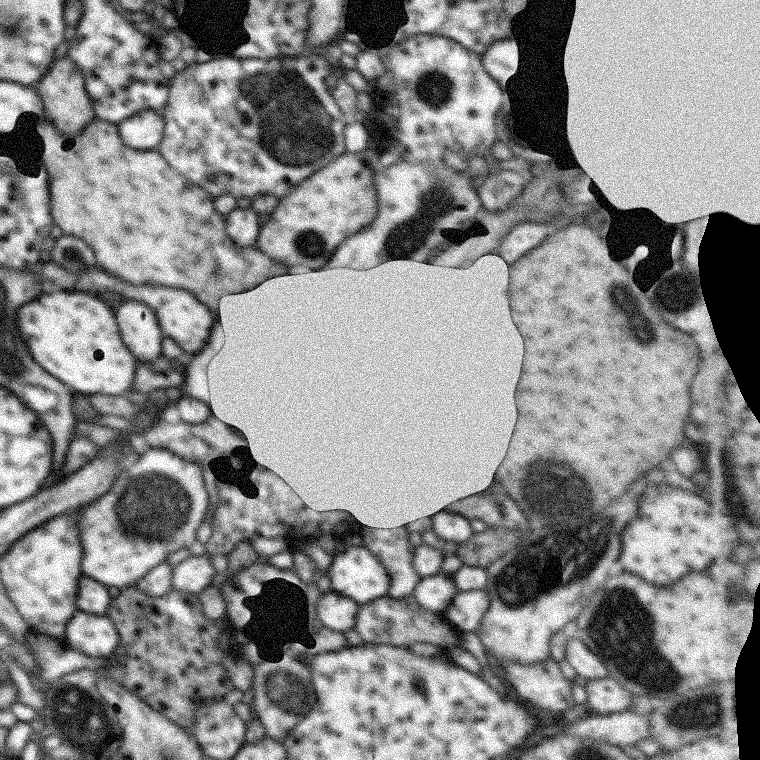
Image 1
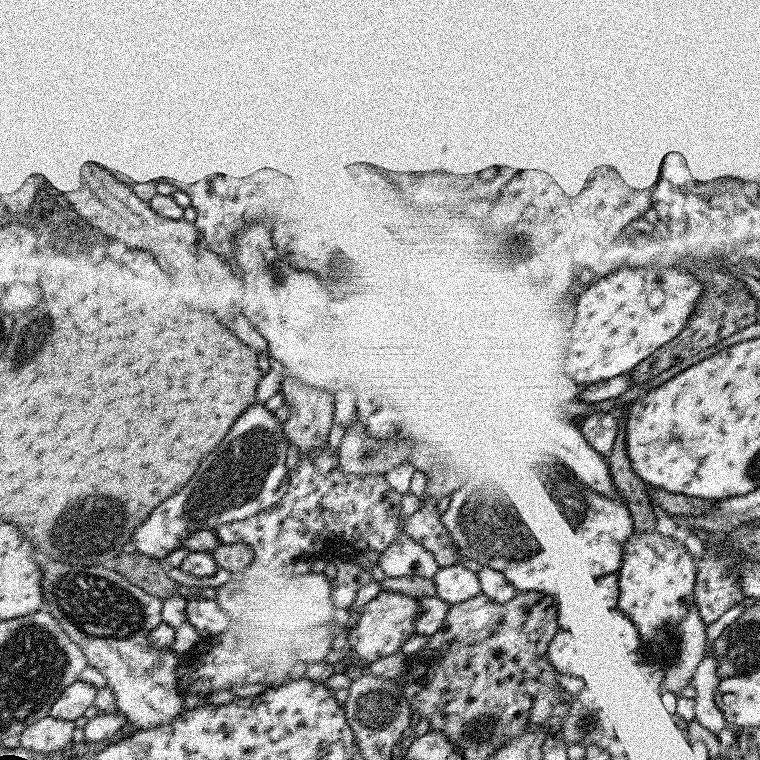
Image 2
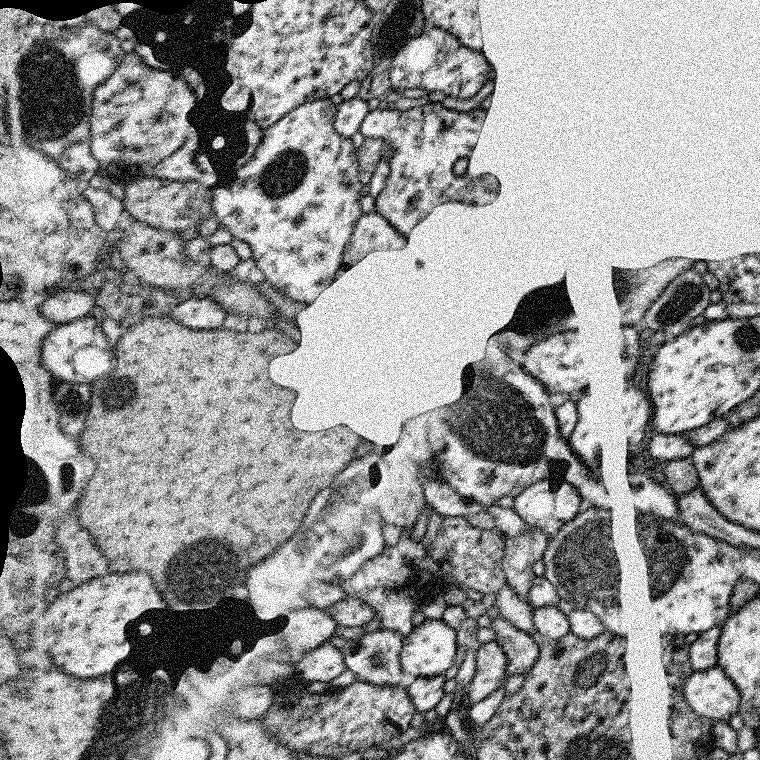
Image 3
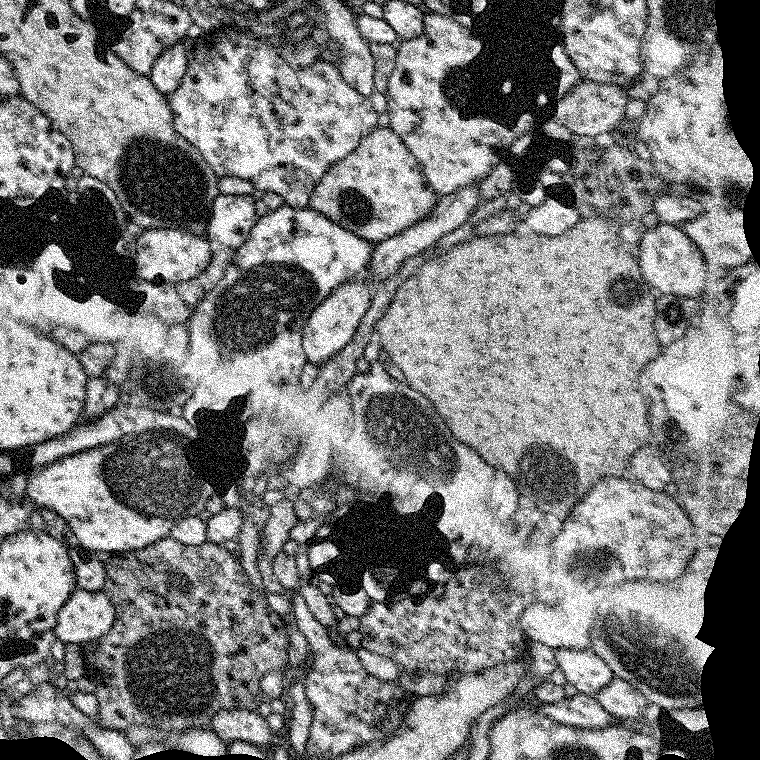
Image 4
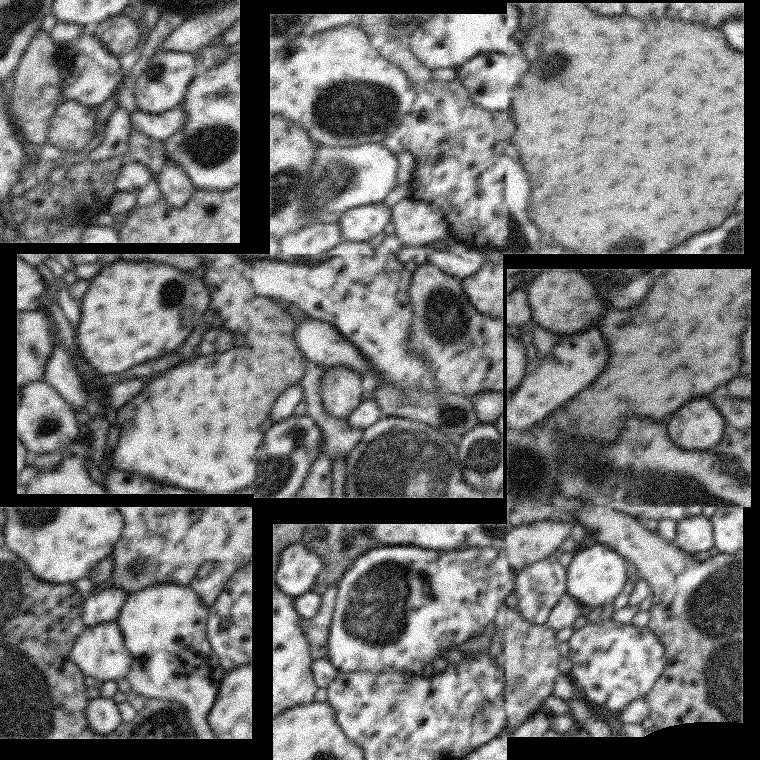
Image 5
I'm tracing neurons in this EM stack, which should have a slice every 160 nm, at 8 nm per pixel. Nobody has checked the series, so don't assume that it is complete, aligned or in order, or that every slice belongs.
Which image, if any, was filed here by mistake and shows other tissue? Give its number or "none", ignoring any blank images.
none

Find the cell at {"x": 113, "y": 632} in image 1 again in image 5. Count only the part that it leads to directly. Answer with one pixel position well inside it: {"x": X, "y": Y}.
{"x": 99, "y": 652}

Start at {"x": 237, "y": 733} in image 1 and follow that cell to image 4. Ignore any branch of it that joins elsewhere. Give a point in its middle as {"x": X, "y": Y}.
{"x": 231, "y": 724}

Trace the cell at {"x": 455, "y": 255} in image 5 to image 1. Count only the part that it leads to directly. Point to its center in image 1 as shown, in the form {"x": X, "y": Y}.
{"x": 243, "y": 225}

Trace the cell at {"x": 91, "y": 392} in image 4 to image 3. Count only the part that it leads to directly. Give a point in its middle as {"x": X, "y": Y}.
{"x": 696, "y": 514}

